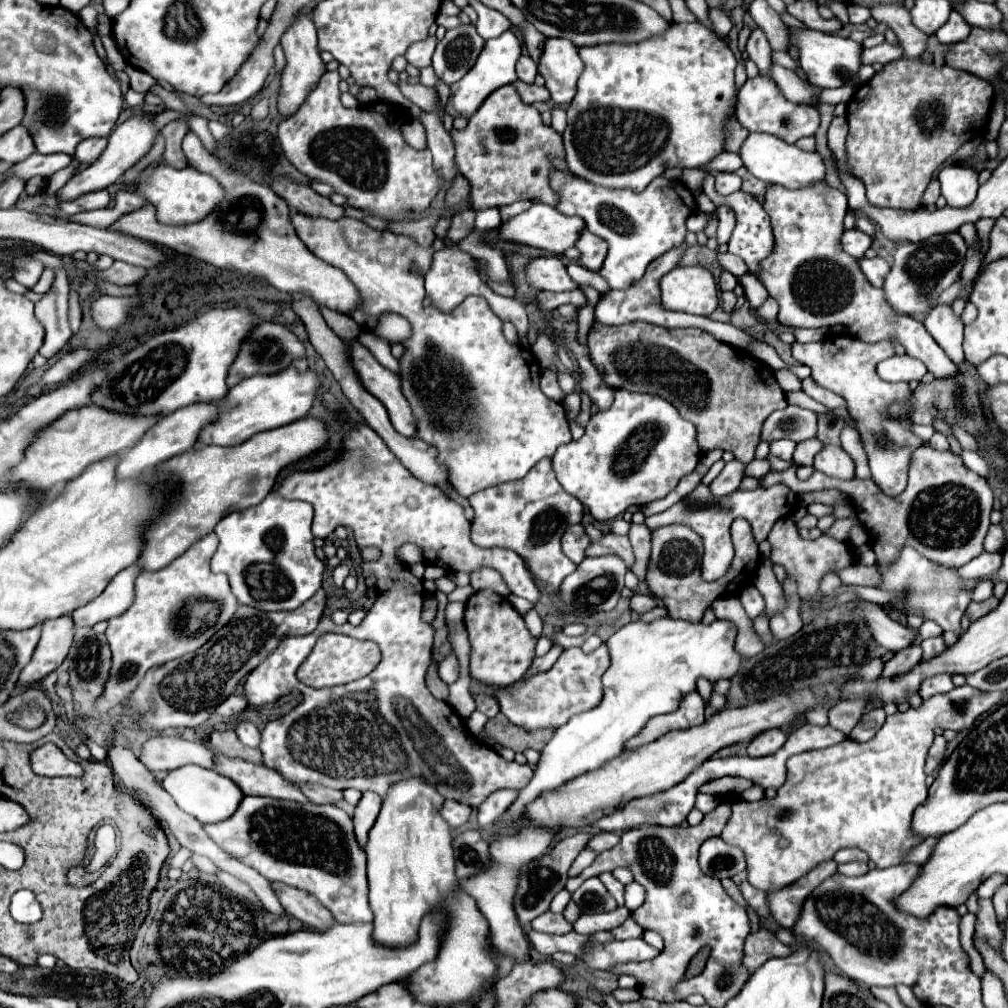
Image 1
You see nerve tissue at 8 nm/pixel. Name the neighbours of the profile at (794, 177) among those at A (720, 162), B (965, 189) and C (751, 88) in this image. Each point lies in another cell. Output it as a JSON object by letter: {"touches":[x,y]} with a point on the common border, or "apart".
{"A":{"touches":[741,158]},"B":"apart","C":{"touches":[773,135]}}

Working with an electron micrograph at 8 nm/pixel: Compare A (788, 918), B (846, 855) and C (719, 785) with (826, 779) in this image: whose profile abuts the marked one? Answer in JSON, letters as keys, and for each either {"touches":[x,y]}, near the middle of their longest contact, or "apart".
{"A":{"touches":[801,877]},"B":{"touches":[852,848]},"C":{"touches":[731,793]}}

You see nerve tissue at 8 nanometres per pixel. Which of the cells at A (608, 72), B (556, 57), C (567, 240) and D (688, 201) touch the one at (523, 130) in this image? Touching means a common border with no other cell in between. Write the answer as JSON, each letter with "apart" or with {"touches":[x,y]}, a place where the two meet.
{"A":{"touches":[563,146]},"B":"apart","C":{"touches":[546,203]},"D":{"touches":[552,189]}}

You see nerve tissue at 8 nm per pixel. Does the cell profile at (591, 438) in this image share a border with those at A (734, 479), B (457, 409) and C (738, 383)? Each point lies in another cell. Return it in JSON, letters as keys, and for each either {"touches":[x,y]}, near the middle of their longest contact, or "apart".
{"A":"apart","B":{"touches":[559,445]},"C":{"touches":[672,405]}}

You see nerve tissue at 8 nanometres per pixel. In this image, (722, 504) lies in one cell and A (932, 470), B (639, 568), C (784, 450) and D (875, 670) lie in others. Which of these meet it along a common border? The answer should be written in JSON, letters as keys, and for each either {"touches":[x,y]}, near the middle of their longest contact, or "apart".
{"A":{"touches":[780,483]},"B":{"touches":[648,527]},"C":"apart","D":"apart"}

